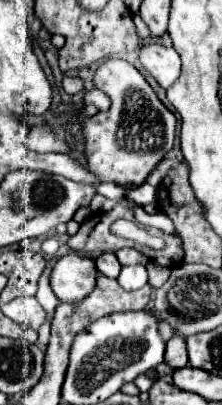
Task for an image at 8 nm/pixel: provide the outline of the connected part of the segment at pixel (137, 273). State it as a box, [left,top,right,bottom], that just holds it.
[118,264,148,290]

